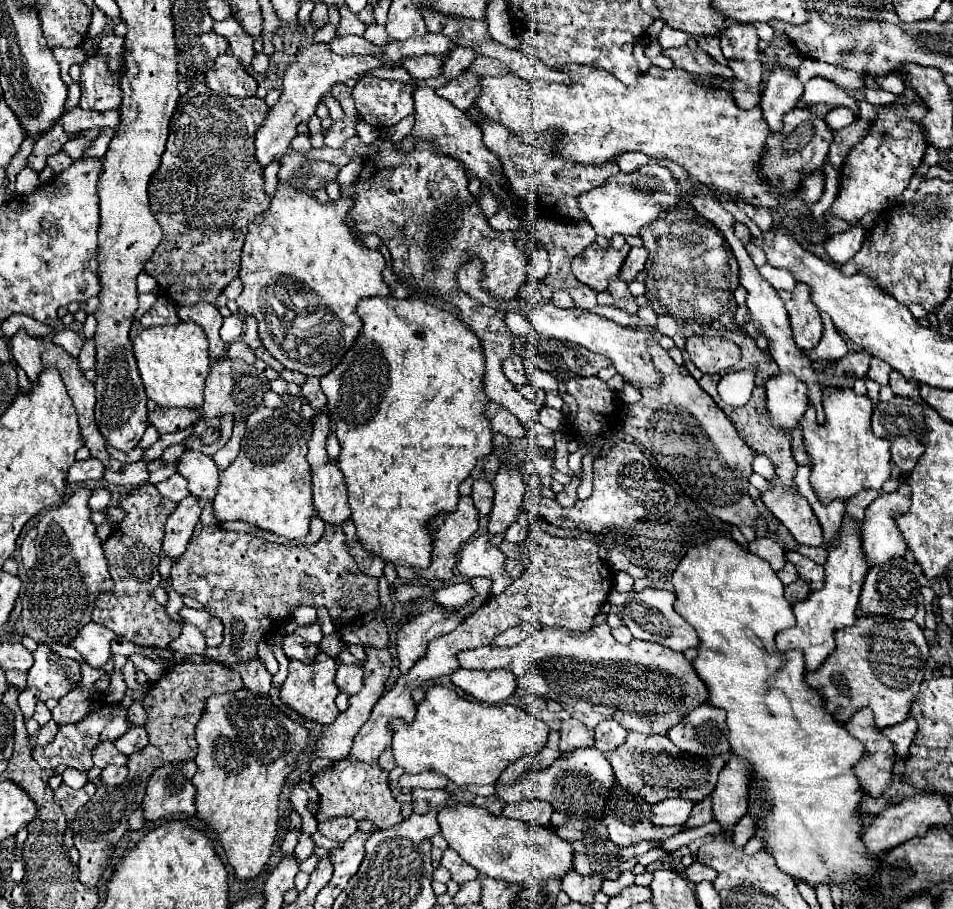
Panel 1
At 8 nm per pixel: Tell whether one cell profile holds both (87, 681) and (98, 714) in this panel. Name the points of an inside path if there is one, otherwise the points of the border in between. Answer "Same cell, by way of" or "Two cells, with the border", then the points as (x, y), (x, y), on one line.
Two cells, with the border (59, 725), (76, 723), (82, 720), (97, 697)

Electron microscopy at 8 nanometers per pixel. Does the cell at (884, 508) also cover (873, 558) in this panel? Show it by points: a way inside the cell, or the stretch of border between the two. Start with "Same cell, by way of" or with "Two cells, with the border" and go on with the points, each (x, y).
Same cell, by way of (874, 554)

